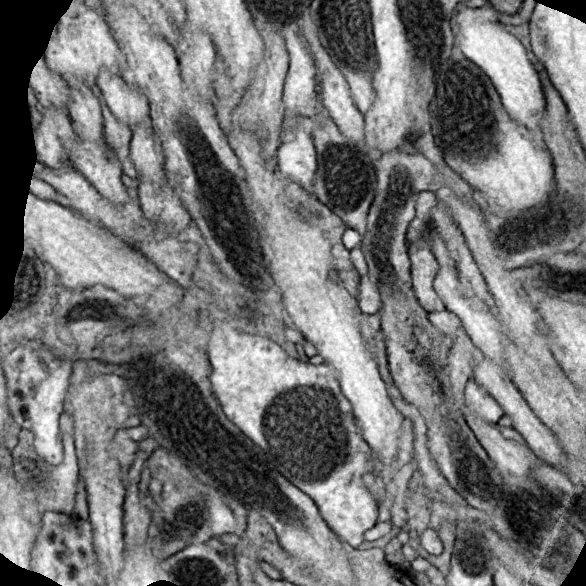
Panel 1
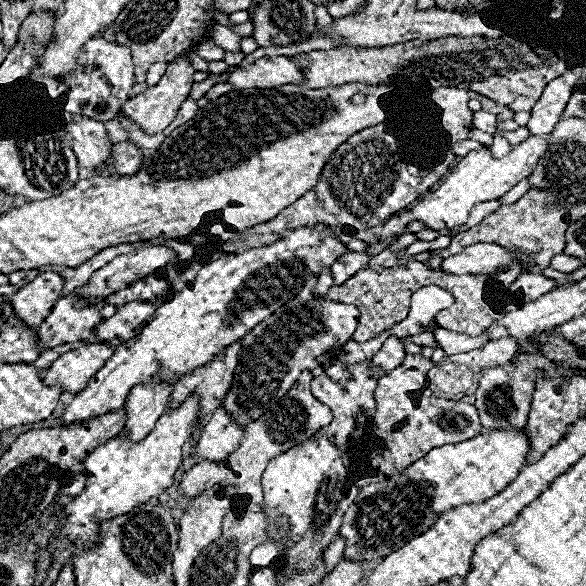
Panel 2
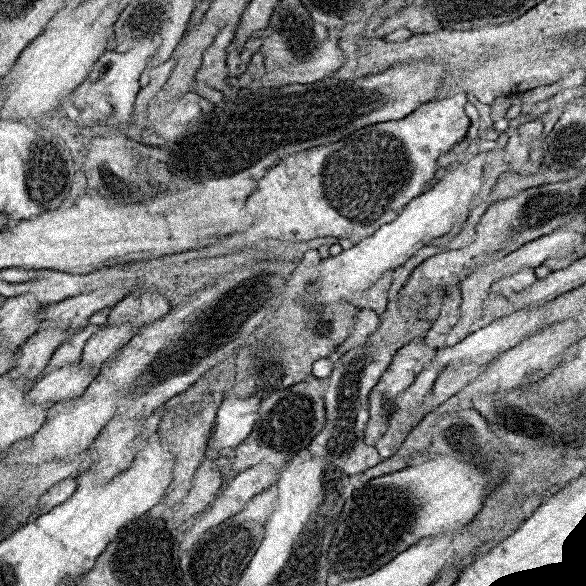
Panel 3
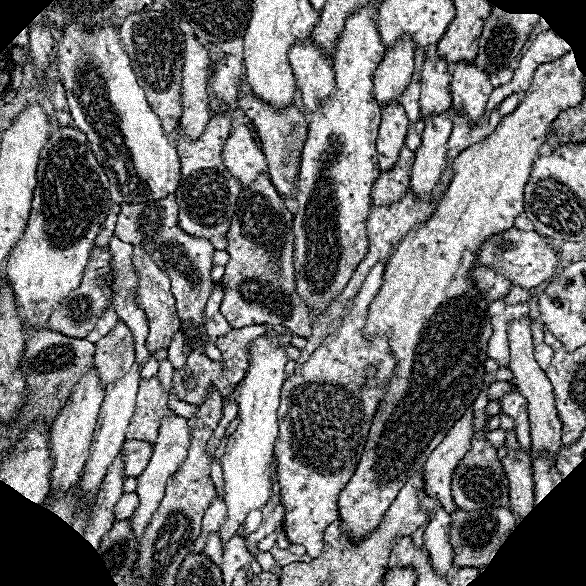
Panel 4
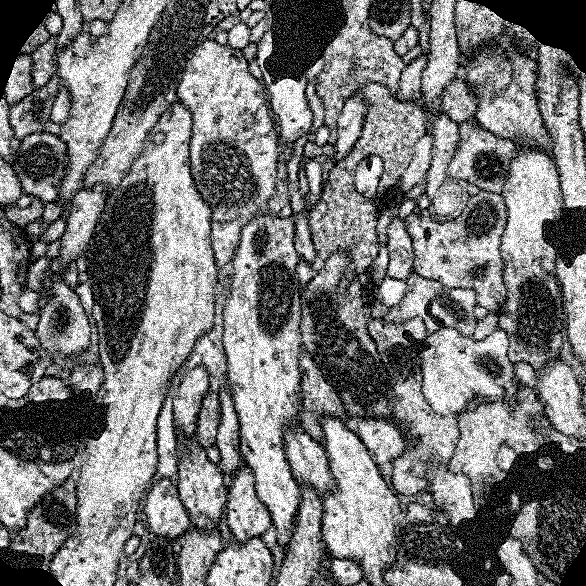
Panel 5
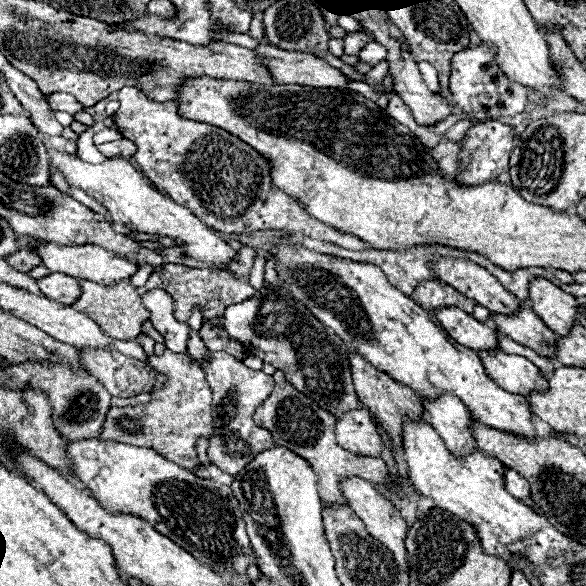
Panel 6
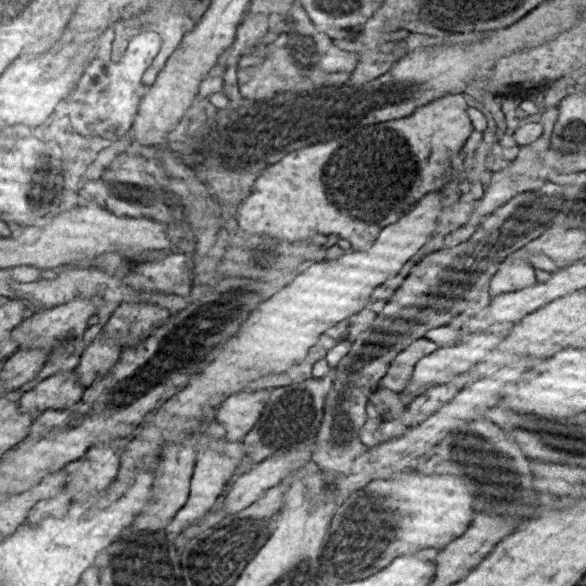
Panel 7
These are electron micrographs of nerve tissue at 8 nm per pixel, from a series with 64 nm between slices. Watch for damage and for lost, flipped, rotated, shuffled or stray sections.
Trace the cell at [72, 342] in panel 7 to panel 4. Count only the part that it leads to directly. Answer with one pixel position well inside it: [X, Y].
[429, 163]

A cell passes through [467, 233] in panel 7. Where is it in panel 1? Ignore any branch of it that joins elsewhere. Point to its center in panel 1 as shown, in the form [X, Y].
[409, 411]

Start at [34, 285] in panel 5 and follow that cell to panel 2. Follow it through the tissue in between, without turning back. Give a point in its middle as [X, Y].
[201, 65]

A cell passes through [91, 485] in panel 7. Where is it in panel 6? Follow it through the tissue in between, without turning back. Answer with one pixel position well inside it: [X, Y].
[446, 414]

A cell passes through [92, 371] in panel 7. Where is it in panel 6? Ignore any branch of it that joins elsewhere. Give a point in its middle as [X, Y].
[464, 327]

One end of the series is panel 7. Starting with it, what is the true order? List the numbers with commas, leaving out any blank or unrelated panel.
7, 1, 3, 4, 6, 2, 5

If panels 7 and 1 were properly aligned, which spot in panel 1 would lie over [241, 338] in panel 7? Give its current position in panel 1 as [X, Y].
[266, 229]

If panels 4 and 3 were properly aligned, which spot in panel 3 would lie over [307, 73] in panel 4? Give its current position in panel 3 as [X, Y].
[128, 439]

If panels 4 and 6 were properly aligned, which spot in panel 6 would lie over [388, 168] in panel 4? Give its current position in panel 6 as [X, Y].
[447, 315]

